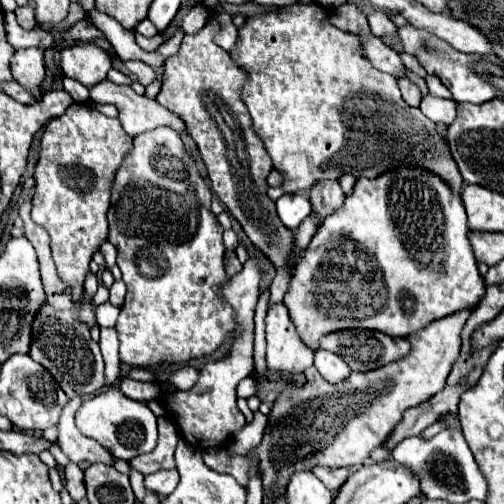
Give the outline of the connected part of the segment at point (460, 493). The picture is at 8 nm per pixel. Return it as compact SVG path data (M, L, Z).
M442 430L432 440L422 438L404 438L396 448L392 450L392 458L406 468L416 470L418 476L422 476L424 484L424 496L428 498L444 498L450 502L468 502L472 498L486 502L488 494L488 482L478 468L472 450L468 448L464 436L460 430Z

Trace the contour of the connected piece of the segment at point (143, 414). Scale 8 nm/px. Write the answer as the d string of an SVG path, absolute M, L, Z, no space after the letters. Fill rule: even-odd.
M116 386L104 394L98 394L86 402L82 402L76 412L76 426L88 438L94 438L102 448L106 448L112 456L130 462L134 456L152 452L156 448L156 416L148 408L146 402L134 402L124 396Z

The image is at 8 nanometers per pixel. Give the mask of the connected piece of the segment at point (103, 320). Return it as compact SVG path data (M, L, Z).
M110 302L100 304L100 306L96 308L96 322L98 322L98 326L100 326L100 328L112 328L112 326L116 324L118 312L120 312L120 310L118 310L116 306L112 306Z

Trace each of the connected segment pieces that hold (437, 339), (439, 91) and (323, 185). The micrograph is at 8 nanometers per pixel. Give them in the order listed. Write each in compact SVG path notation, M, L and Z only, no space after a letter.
M460 310L428 324L422 334L410 336L412 352L408 358L388 364L376 372L352 372L348 380L330 384L314 370L306 370L306 384L302 388L288 386L268 416L268 428L262 444L254 450L260 452L264 468L264 488L272 480L282 488L288 484L290 474L310 470L312 466L362 466L368 454L384 446L392 430L402 420L404 412L440 392L446 384L450 366L456 362L462 344L462 328L470 312Z
M427 74L425 78L429 93L435 97L452 99L452 94L434 75Z
M322 180L310 188L310 202L322 222L328 212L336 210L336 206L344 202L344 192L336 180Z

